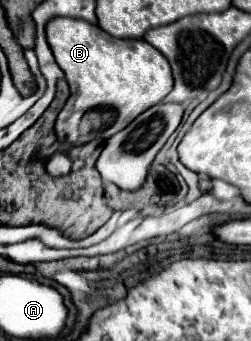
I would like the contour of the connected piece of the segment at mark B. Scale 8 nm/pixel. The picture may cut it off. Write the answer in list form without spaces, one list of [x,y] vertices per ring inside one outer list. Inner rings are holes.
[[[63,16],[53,18],[45,26],[45,32],[51,52],[71,88],[71,96],[55,122],[61,142],[79,146],[95,138],[107,140],[135,116],[161,102],[173,88],[169,62],[145,40],[113,38],[87,20]]]

